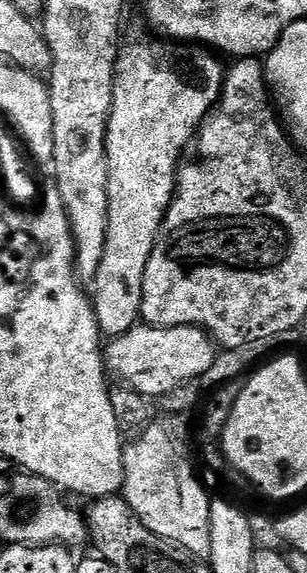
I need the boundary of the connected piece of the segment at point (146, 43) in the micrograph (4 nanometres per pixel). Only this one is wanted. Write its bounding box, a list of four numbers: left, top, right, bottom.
[92,37,227,336]

